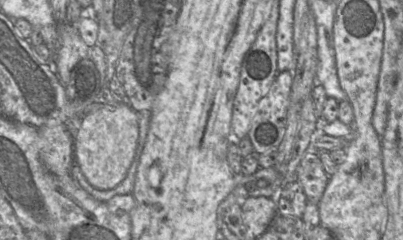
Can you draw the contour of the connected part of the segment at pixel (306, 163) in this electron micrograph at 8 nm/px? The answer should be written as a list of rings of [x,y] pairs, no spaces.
[[[309,145],[297,168],[296,181],[302,186],[307,201],[319,204],[327,187],[330,176],[328,176],[318,157],[319,151]]]

